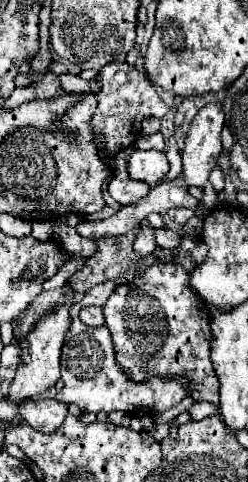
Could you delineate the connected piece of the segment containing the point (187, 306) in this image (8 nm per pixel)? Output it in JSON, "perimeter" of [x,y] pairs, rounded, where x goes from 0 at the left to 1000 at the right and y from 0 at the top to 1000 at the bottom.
{"perimeter":[[[629,544],[516,589],[476,589],[419,635],[468,747],[500,772],[573,793],[613,780],[758,780],[790,830],[879,838],[879,780],[847,747],[847,651],[758,598],[766,568],[694,544]]]}

